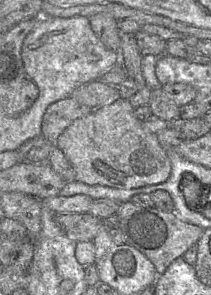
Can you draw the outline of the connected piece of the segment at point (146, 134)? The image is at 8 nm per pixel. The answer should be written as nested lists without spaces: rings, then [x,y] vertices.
[[[118,98],[76,119],[62,132],[56,146],[71,163],[76,181],[132,189],[164,183],[169,178],[171,163],[166,149],[136,118],[134,109],[128,99]]]

